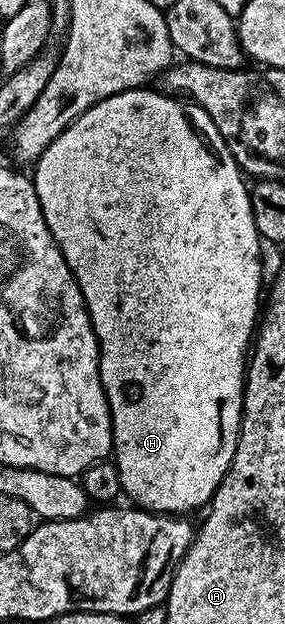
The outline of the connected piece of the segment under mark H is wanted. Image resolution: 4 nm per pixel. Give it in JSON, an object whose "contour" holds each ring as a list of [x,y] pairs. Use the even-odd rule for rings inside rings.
{"contour":[[[135,89],[132,91],[121,91],[104,101],[100,101],[96,105],[92,105],[79,119],[72,121],[72,125],[64,128],[56,137],[56,141],[52,141],[52,145],[48,145],[48,149],[44,149],[44,153],[33,164],[32,178],[34,180],[34,188],[36,189],[36,197],[40,197],[40,209],[44,213],[44,221],[48,225],[52,237],[58,242],[58,248],[68,265],[68,269],[74,274],[76,285],[86,302],[86,311],[90,315],[90,324],[93,325],[94,332],[98,338],[98,368],[100,369],[100,377],[104,385],[106,400],[110,406],[110,426],[114,428],[112,461],[116,464],[120,473],[122,495],[125,498],[130,498],[127,500],[131,504],[137,505],[143,511],[157,511],[164,515],[182,517],[190,513],[186,511],[194,511],[197,507],[205,508],[210,500],[213,499],[218,486],[222,484],[222,479],[226,476],[226,470],[229,469],[232,457],[236,453],[238,430],[242,428],[242,393],[244,390],[244,376],[248,366],[248,348],[251,346],[252,336],[255,334],[256,324],[260,319],[260,303],[258,307],[258,298],[261,295],[263,298],[264,295],[264,287],[262,291],[262,247],[264,248],[264,243],[256,229],[256,221],[252,213],[252,205],[250,204],[248,183],[242,180],[244,178],[242,168],[238,166],[238,163],[232,157],[224,137],[220,137],[220,129],[216,129],[212,117],[208,117],[208,113],[204,113],[204,109],[200,109],[192,101],[183,101],[181,98],[165,94],[157,89]]]}

